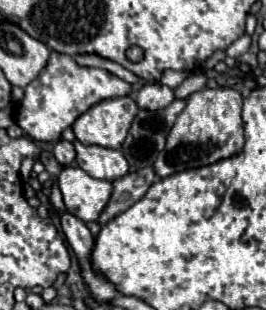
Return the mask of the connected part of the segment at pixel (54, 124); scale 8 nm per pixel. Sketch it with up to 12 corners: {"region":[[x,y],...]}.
{"region":[[50,52],[24,88],[18,126],[56,142],[90,106],[130,84]]}

